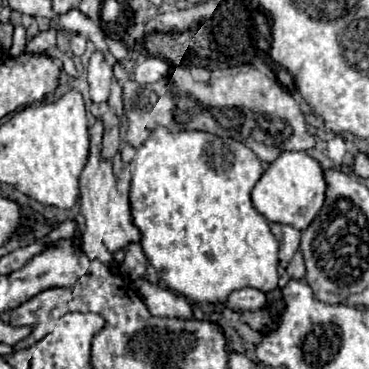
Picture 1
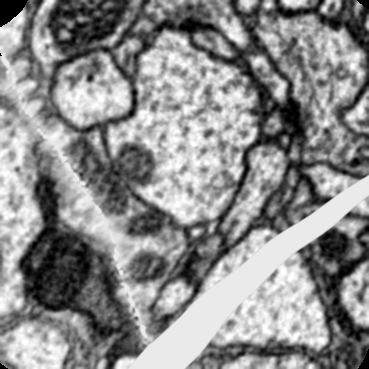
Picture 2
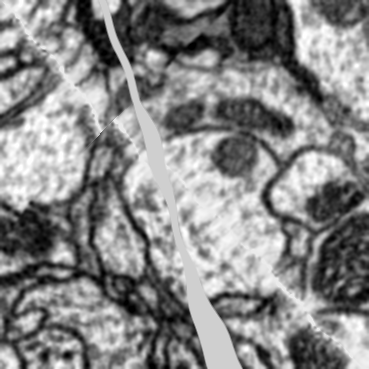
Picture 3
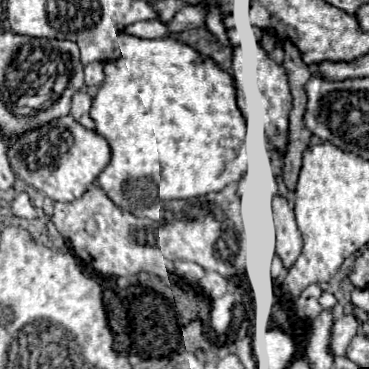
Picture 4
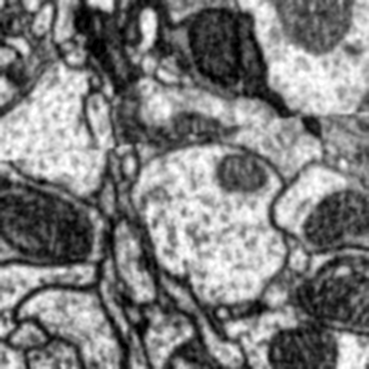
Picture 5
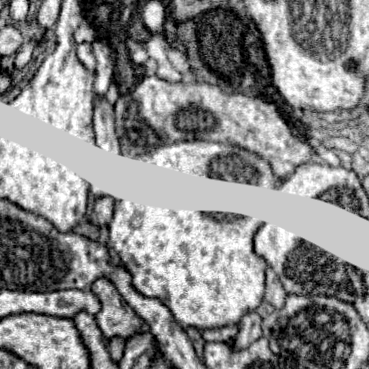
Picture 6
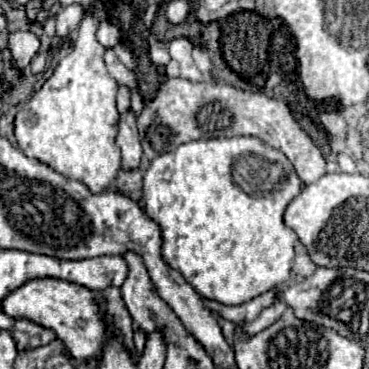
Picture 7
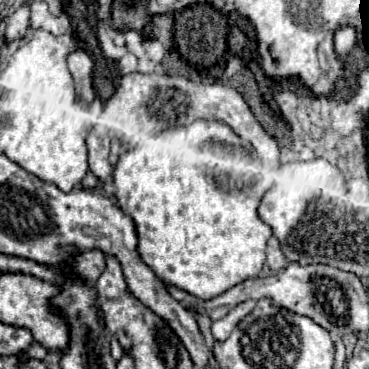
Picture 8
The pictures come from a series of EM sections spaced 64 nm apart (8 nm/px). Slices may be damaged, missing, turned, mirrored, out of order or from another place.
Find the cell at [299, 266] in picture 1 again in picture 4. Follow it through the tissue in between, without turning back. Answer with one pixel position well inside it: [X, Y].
[93, 74]

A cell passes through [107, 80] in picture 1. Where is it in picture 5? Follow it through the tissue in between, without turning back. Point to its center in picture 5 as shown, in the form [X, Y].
[98, 109]

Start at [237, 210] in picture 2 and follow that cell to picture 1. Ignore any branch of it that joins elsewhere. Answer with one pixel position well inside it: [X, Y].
[100, 195]

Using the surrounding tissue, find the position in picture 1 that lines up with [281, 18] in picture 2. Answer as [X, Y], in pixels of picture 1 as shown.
[195, 363]

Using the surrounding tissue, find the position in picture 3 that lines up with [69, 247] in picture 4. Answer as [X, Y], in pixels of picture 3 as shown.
[318, 102]

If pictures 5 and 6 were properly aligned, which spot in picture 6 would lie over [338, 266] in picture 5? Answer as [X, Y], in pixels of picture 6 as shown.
[312, 306]

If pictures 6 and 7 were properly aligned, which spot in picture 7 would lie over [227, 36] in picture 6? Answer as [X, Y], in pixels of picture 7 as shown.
[251, 36]

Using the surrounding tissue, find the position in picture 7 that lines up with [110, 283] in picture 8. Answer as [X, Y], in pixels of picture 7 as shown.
[137, 287]

